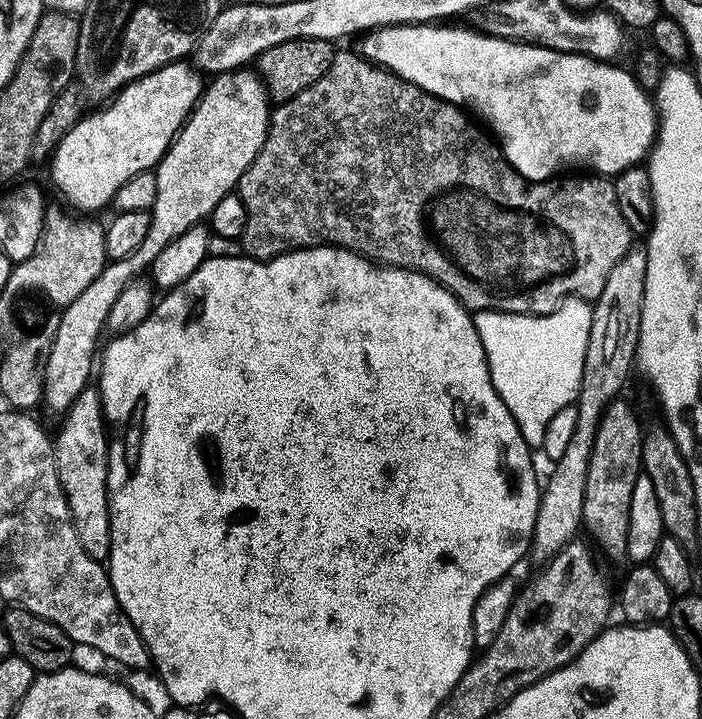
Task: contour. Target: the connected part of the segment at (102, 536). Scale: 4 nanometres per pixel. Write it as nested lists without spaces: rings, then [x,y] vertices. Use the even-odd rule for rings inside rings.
[[[95,387],[89,388],[74,402],[72,409],[63,417],[64,425],[60,428],[60,437],[55,437],[58,478],[62,478],[62,490],[68,499],[72,511],[72,524],[76,527],[78,542],[90,558],[101,562],[107,561],[112,554],[112,507],[108,497],[108,471],[110,470],[110,425],[104,418],[104,400]]]

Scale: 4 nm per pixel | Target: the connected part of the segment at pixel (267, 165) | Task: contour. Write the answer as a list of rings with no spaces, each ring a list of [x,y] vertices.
[[[337,51],[334,66],[330,66],[322,82],[314,82],[310,90],[302,90],[298,98],[279,105],[271,113],[266,142],[248,173],[240,179],[238,195],[248,211],[242,241],[242,247],[248,251],[245,253],[251,259],[267,262],[289,252],[303,252],[306,248],[345,248],[347,252],[357,252],[375,263],[390,268],[405,268],[407,272],[420,272],[438,281],[473,314],[509,312],[511,316],[549,316],[551,312],[558,311],[565,300],[597,301],[606,288],[610,274],[634,245],[632,227],[626,218],[622,218],[622,209],[618,207],[615,183],[592,174],[584,178],[588,180],[553,178],[545,184],[532,184],[513,170],[499,143],[479,123],[471,124],[468,119],[470,116],[465,109],[430,95],[426,90],[395,76],[387,68],[364,59],[363,55]]]

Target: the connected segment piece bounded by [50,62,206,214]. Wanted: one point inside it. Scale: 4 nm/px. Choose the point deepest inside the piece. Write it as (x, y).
(132, 136)

